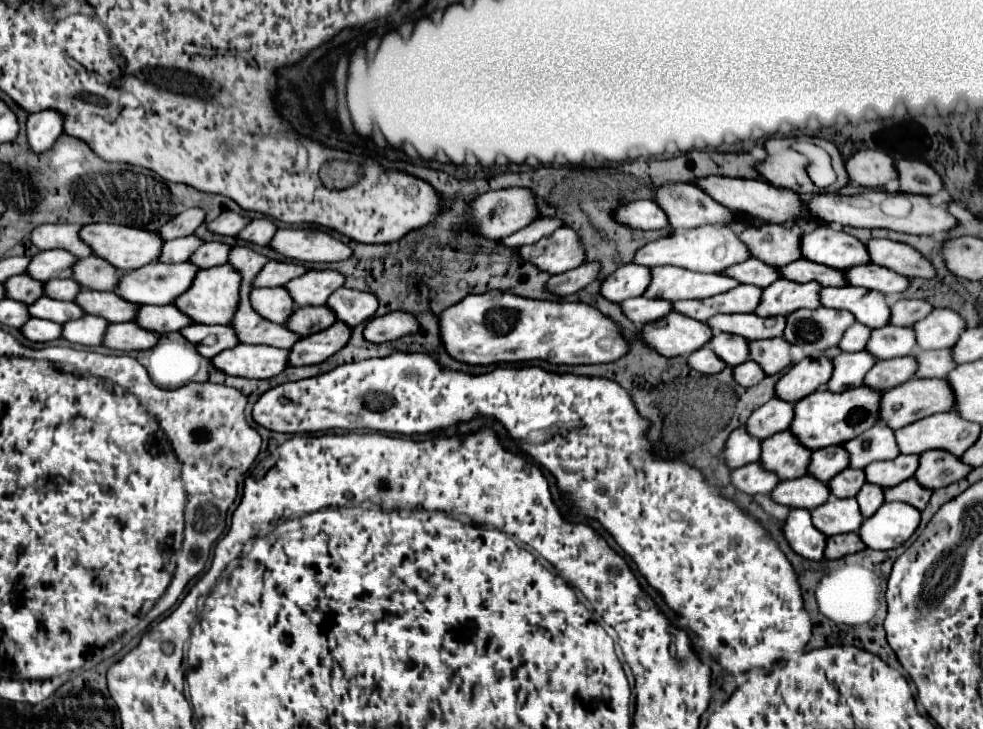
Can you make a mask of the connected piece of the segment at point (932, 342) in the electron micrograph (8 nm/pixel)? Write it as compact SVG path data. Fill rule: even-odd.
M937 308L927 318L915 322L913 330L917 346L923 350L951 348L965 330L965 320L949 308Z

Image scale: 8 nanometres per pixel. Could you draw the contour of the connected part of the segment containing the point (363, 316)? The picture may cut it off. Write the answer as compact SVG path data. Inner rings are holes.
M339 288L327 300L327 308L335 314L337 320L353 328L375 314L377 298L373 298L373 294L367 294L367 292Z

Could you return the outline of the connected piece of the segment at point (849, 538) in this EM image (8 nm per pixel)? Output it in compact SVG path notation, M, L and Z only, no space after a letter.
M855 532L831 536L831 538L827 538L825 560L837 560L837 558L843 558L847 554L861 552L861 550L865 550L865 544L861 542L861 538Z

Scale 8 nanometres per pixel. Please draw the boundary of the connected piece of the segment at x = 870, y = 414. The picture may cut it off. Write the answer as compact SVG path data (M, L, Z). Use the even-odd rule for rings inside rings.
M867 386L851 388L841 394L831 394L829 390L817 390L795 404L795 418L791 422L789 432L799 440L801 446L809 450L843 444L863 434L875 424L879 414L879 400L881 400L881 392L871 390Z

